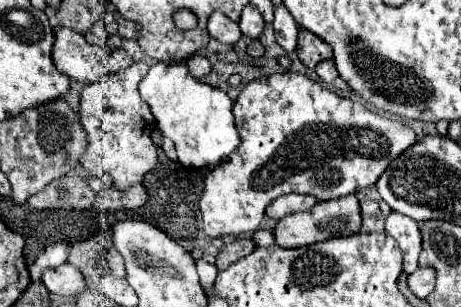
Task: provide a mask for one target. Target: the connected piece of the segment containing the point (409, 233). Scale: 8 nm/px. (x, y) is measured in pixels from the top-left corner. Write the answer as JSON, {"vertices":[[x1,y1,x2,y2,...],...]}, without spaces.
{"vertices":[[391,212,385,222,385,232,393,236,403,250,403,272,413,274,419,266,419,254,421,254,419,222,409,216]]}

